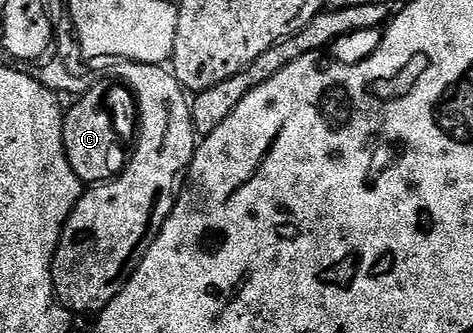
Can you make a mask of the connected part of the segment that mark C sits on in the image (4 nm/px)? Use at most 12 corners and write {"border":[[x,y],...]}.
{"border":[[104,90],[68,105],[63,146],[85,186],[117,179],[127,163]]}

